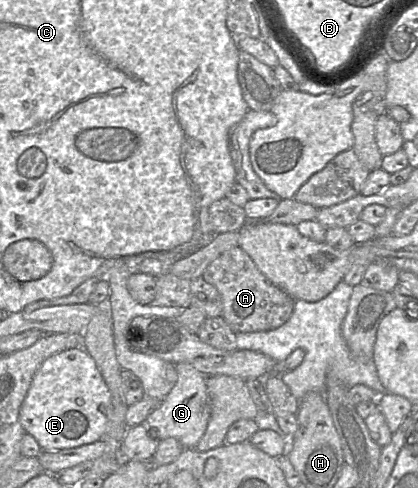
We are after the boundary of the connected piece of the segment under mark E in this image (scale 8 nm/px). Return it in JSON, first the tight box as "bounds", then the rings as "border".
{"bounds":[19,347,111,450],"border":[[[83,347],[48,357],[33,375],[19,410],[19,421],[42,450],[74,448],[103,437],[110,418],[111,393],[94,359]]]}

